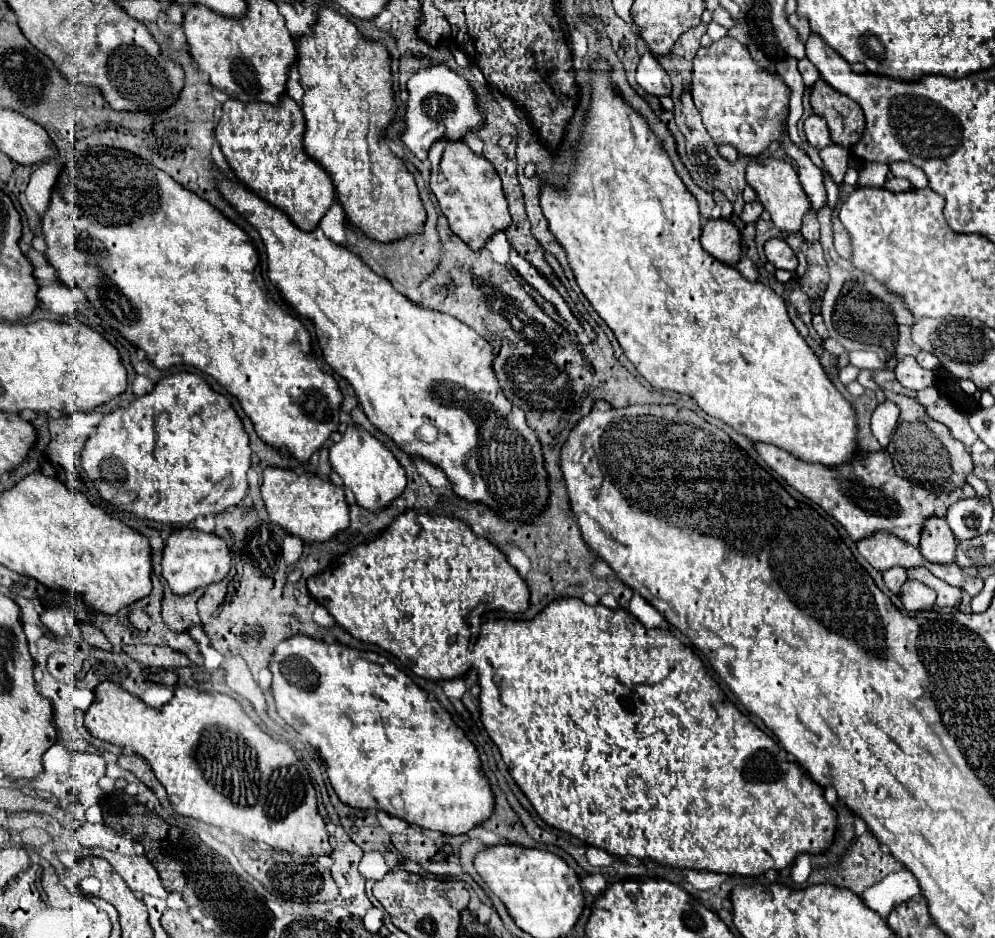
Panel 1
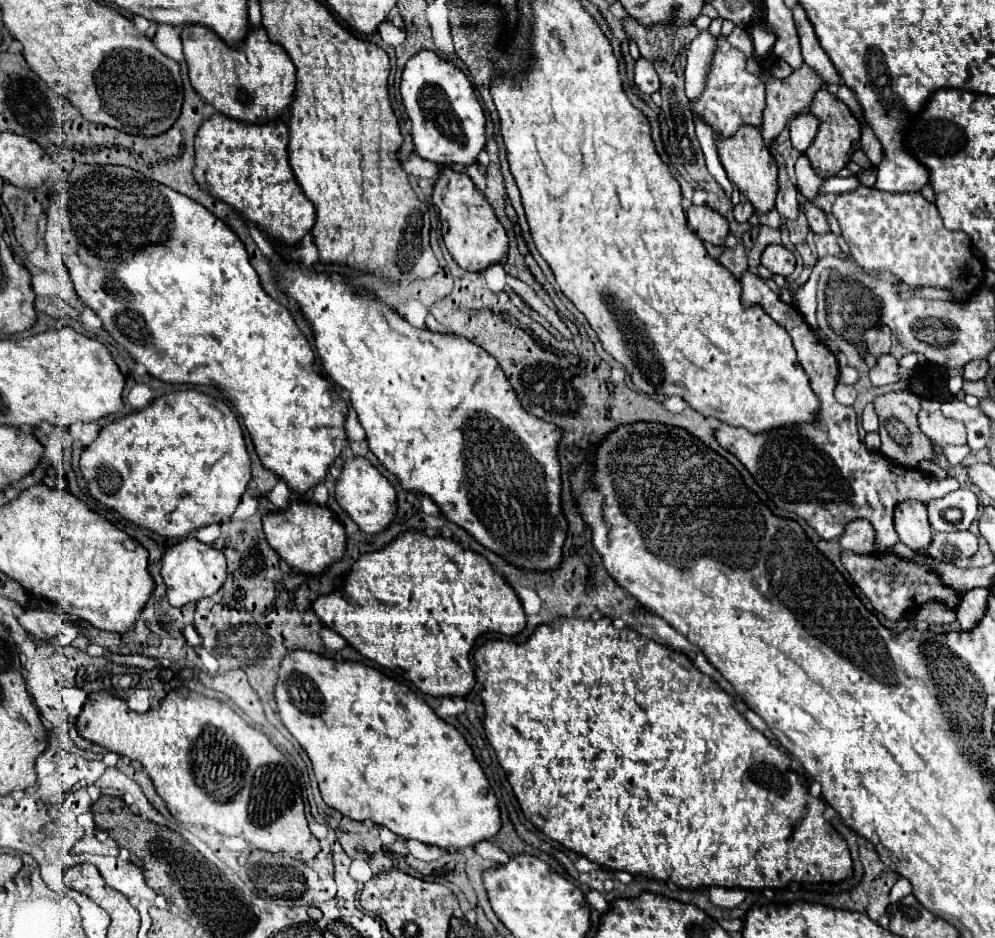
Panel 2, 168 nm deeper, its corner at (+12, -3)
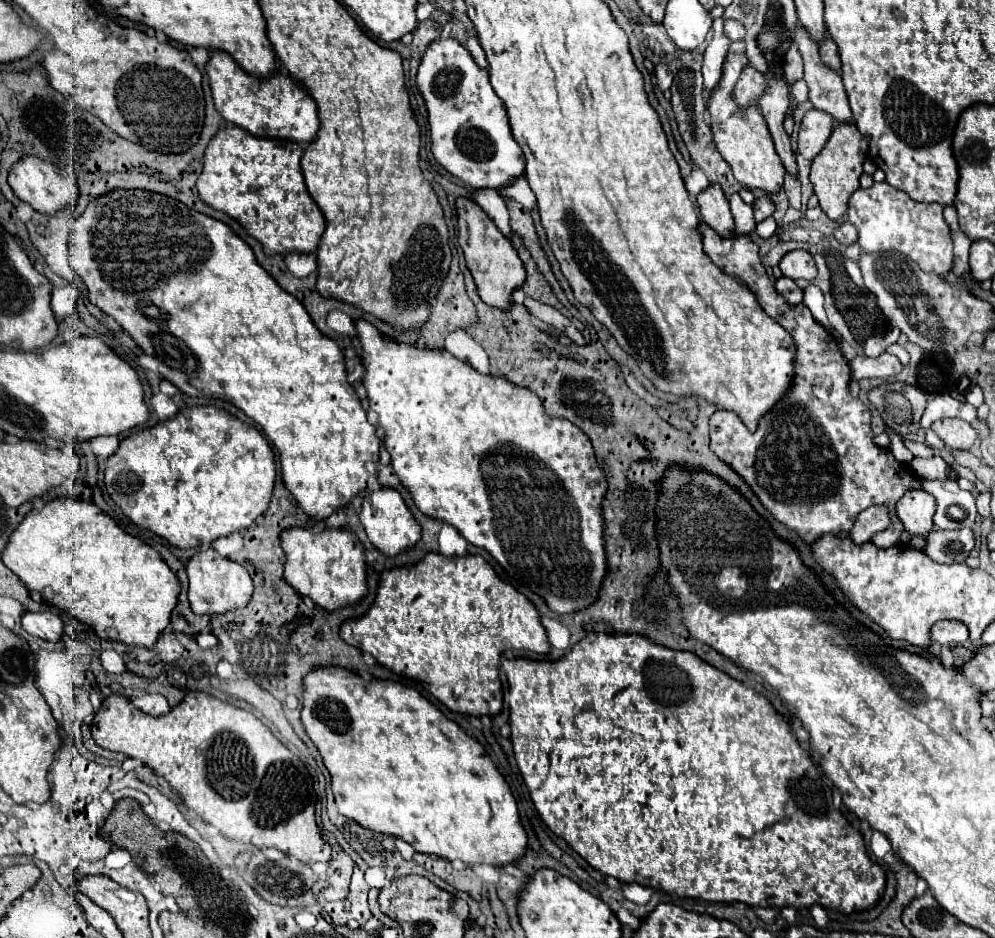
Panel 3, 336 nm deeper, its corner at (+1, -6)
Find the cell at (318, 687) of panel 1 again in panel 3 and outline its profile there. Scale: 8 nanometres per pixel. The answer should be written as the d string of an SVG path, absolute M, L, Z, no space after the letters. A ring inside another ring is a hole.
M317 666L303 678L301 722L305 726L307 736L311 738L311 742L317 746L319 754L323 756L323 762L331 774L331 790L333 790L339 814L355 820L357 824L361 824L363 828L369 828L373 832L385 832L385 834L403 838L417 852L437 854L441 858L461 860L465 864L483 862L483 864L491 864L491 866L503 866L503 864L515 862L519 856L525 854L527 834L521 826L515 798L513 798L507 782L503 780L503 776L497 772L491 758L485 754L485 748L477 740L467 736L453 720L449 720L433 702L429 702L425 696L421 696L421 692L415 690L413 686L405 686L405 684L393 682L393 680L377 680L377 678L365 682L357 672L345 670L341 666Z

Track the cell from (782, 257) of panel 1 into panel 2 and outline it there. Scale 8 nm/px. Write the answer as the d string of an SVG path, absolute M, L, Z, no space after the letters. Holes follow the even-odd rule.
M768 245L762 253L762 265L772 273L788 277L796 267L796 257L782 245Z

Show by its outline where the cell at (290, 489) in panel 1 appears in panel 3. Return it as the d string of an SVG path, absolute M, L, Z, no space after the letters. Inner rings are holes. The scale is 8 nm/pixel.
M291 526L279 536L285 550L285 580L303 596L309 596L317 606L325 610L337 610L347 604L355 604L367 592L367 560L365 548L347 528L325 528L313 532L311 528Z

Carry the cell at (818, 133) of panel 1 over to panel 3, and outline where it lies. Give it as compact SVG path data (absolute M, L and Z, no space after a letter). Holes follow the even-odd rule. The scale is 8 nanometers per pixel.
M809 110L801 122L799 130L799 154L813 160L833 132L833 116L821 110Z

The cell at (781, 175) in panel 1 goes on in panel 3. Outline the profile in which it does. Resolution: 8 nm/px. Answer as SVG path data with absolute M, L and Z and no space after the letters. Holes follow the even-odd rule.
M737 40L731 44L727 60L725 60L725 74L721 78L721 86L717 88L717 94L713 94L713 98L709 100L709 114L711 114L711 130L713 130L713 140L717 150L721 152L721 156L731 164L733 168L733 176L749 190L763 190L769 196L775 196L785 182L785 168L781 164L781 160L777 158L773 140L769 138L769 130L765 126L765 120L761 118L759 108L753 104L749 108L739 108L733 98L733 86L743 70L743 66L747 64L747 56L745 56L745 40Z

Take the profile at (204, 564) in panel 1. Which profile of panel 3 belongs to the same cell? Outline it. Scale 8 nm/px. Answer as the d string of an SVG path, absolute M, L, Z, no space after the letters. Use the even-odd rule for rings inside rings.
M213 548L209 550L199 550L185 566L187 570L187 578L189 578L189 604L191 604L191 610L195 614L223 614L223 612L229 612L233 608L239 608L239 606L245 606L253 594L253 582L247 574L247 570L217 554Z

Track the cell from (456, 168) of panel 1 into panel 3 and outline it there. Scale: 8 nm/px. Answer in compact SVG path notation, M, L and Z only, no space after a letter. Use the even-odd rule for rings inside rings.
M457 198L455 206L457 206L457 218L459 218L457 220L459 222L459 244L463 248L467 268L475 278L481 300L497 308L509 308L511 292L517 286L521 286L521 282L525 280L523 262L517 256L517 250L477 202L473 202L471 198Z

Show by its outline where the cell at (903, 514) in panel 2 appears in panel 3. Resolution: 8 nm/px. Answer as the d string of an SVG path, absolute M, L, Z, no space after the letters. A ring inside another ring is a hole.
M909 490L897 502L897 518L901 518L905 530L911 536L927 536L933 530L933 514L935 502L933 496L925 490Z

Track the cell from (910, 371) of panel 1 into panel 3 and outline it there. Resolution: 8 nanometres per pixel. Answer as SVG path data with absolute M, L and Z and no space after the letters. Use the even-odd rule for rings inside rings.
M881 354L879 358L855 358L851 362L851 372L853 372L853 378L855 380L861 380L861 378L881 378L881 380L889 380L893 376L897 376L899 372L903 370L901 362L891 356L891 354Z

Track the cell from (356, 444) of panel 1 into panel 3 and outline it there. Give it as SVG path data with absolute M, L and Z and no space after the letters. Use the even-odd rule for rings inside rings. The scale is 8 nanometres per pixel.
M383 486L377 492L367 492L363 496L359 520L361 520L363 528L365 528L371 544L377 550L381 550L381 552L385 552L389 556L399 554L401 550L413 546L421 538L421 526L415 522L413 514L405 506L401 494L395 488L389 488L389 486Z

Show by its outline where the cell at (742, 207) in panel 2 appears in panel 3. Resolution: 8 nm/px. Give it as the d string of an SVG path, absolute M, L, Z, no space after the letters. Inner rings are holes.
M759 196L759 198L755 198L755 202L753 202L753 212L755 212L755 222L761 222L761 220L765 220L765 218L769 218L771 214L773 214L773 202L771 202L771 198L769 196Z

